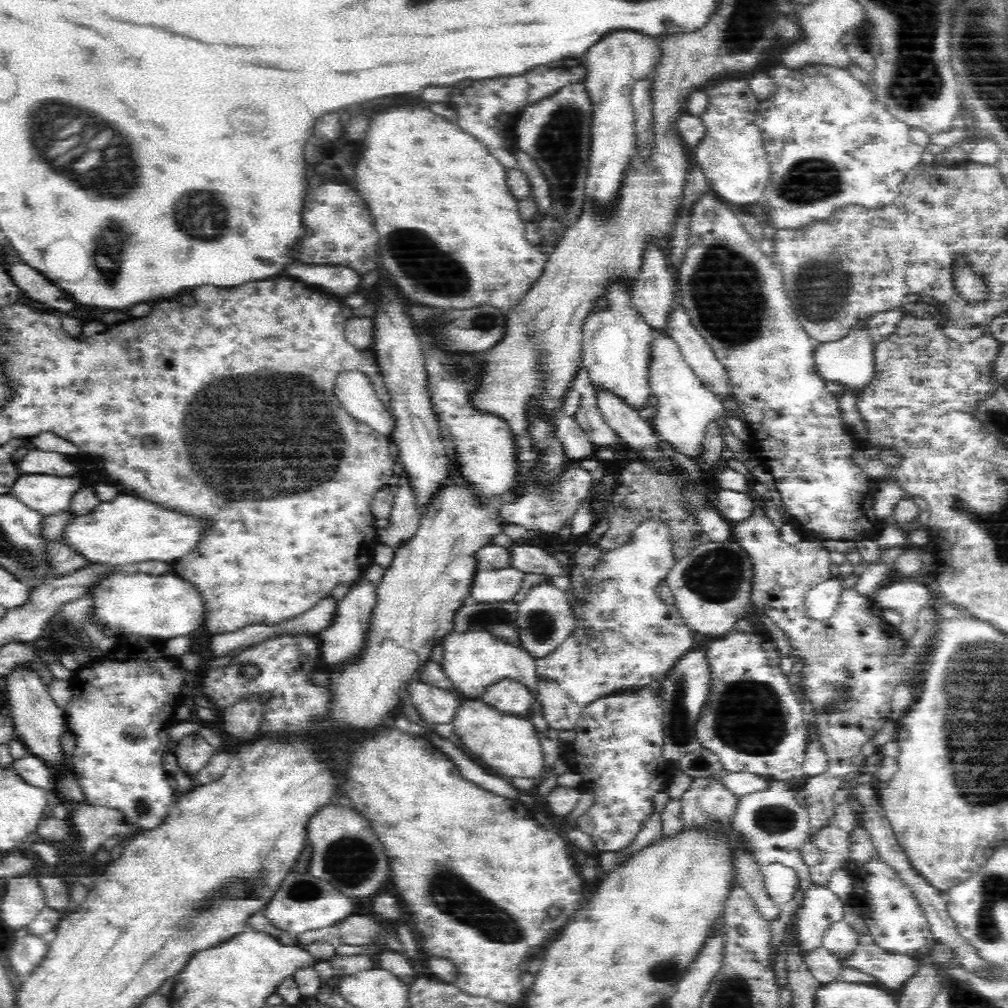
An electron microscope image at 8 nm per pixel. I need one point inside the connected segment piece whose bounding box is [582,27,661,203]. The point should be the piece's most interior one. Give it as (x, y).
(621, 55)

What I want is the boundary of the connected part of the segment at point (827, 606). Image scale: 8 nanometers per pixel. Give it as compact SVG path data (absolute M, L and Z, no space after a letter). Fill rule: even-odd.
M837 577L819 582L805 597L807 615L814 620L831 617L844 590L844 580Z

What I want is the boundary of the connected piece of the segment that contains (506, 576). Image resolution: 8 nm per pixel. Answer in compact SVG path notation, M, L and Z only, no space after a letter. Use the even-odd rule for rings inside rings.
M511 566L500 570L481 569L476 576L472 594L466 605L490 604L490 602L508 602L520 592L525 572Z

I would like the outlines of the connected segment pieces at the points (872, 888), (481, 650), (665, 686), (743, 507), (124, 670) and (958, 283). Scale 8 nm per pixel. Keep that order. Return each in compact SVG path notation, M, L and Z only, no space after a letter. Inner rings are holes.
M879 858L864 867L848 863L847 872L852 877L850 903L858 906L858 912L864 919L868 934L878 948L888 953L907 954L916 957L920 950L929 948L933 943L932 931L917 900L914 889L898 875L888 864Z
M483 630L464 631L464 632L455 631L453 634L450 634L448 639L443 641L442 647L443 647L443 660L442 660L441 666L444 669L444 671L446 671L446 674L448 675L448 677L450 677L450 679L452 679L452 681L454 681L454 683L456 683L456 686L458 686L458 689L460 689L460 692L461 692L461 694L463 694L464 699L480 698L482 693L484 691L486 691L488 687L491 687L492 684L499 683L500 680L514 680L516 682L520 682L520 683L530 687L532 689L532 692L534 692L534 696L536 696L536 704L534 704L534 708L532 708L532 712L530 712L531 714L529 715L531 717L530 722L532 722L532 725L534 725L536 727L537 732L541 732L544 734L547 732L549 727L547 726L546 720L544 720L542 706L540 706L540 702L538 702L538 698L537 698L537 694L536 694L537 678L536 678L535 660L533 658L530 658L530 655L526 654L526 652L524 652L524 650L522 650L521 647L511 644L511 642L504 641L503 638L499 638L499 636L494 635L494 633L486 632Z
M698 648L687 652L659 682L661 691L658 697L663 708L661 757L665 762L678 763L684 755L701 746L696 735L696 724L711 695L712 663L708 658L708 651Z
M717 489L713 501L722 516L734 523L750 516L754 503L748 493L735 492L735 490Z
M120 629L115 635L116 644L114 644L114 649L106 652L98 660L103 660L103 662L116 662L118 666L86 666L83 665L79 670L73 671L72 678L69 680L68 685L72 689L73 698L72 702L68 704L65 708L67 714L68 728L76 738L76 748L72 751L72 763L74 763L74 769L72 770L78 786L82 788L84 794L86 795L86 802L91 805L107 806L110 808L115 808L124 815L125 822L136 828L140 828L142 831L154 830L158 828L160 824L166 820L170 807L175 803L177 792L170 786L168 779L170 775L166 772L164 764L162 763L162 758L164 757L164 750L160 745L156 743L157 736L172 724L172 712L175 712L176 708L180 706L180 700L187 702L186 696L188 694L188 678L186 678L186 670L182 667L182 664L172 658L168 652L166 652L166 642L168 639L160 639L156 636L150 635L140 635L134 633L128 629Z
M956 251L952 262L949 264L949 278L955 295L963 300L967 306L988 306L992 302L992 285L988 276L980 274L974 267L974 261L964 255L962 251Z

